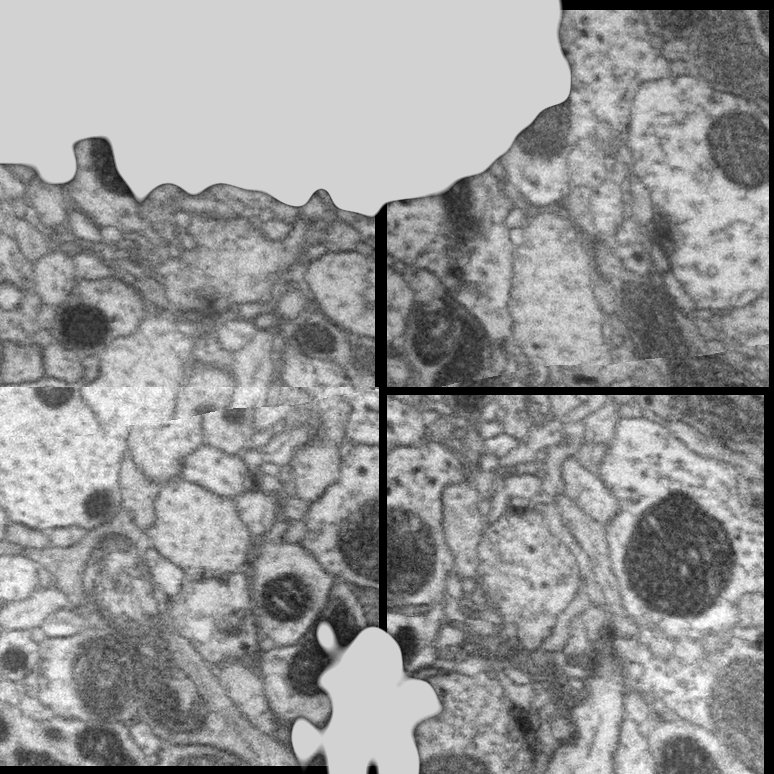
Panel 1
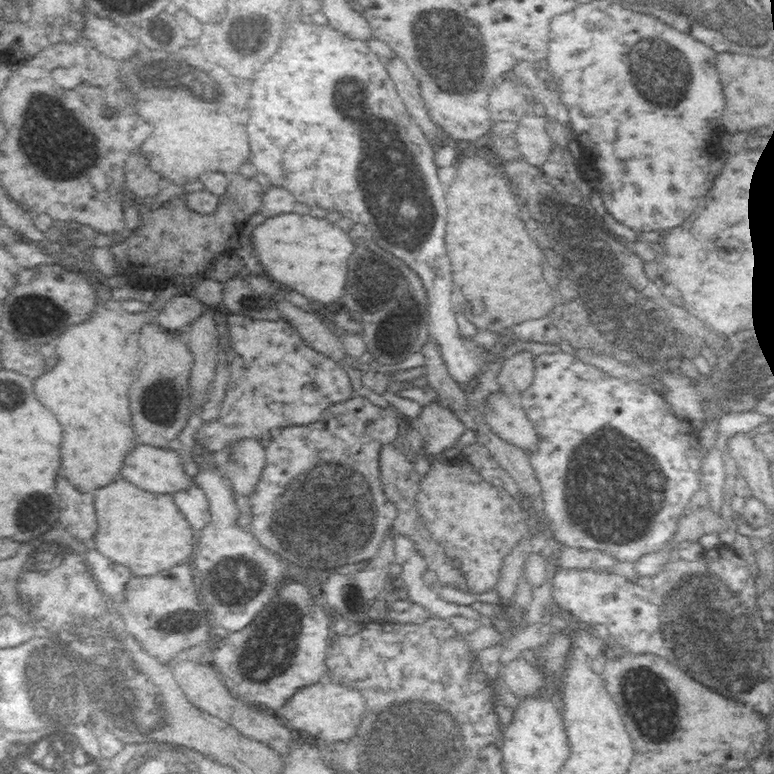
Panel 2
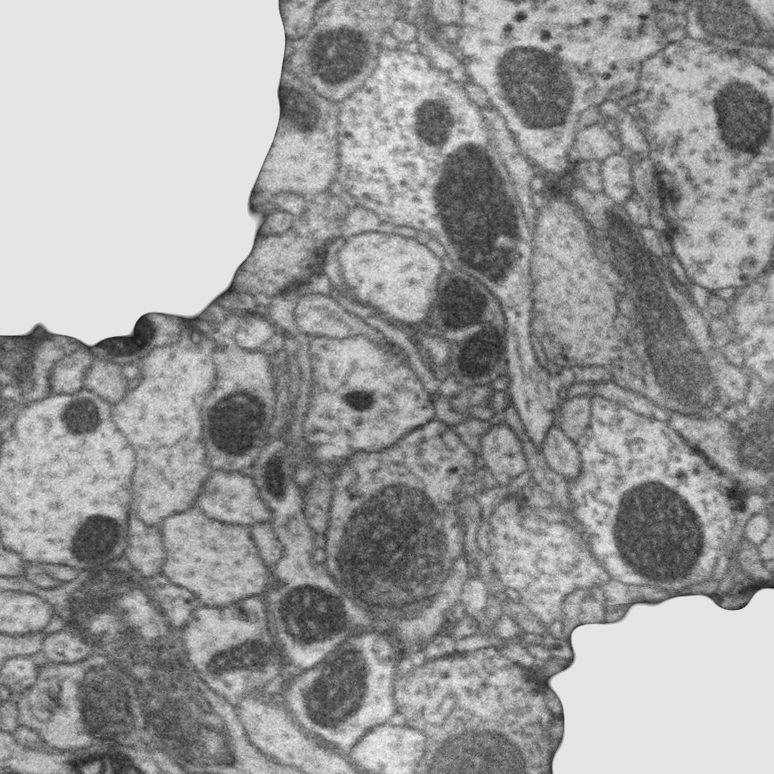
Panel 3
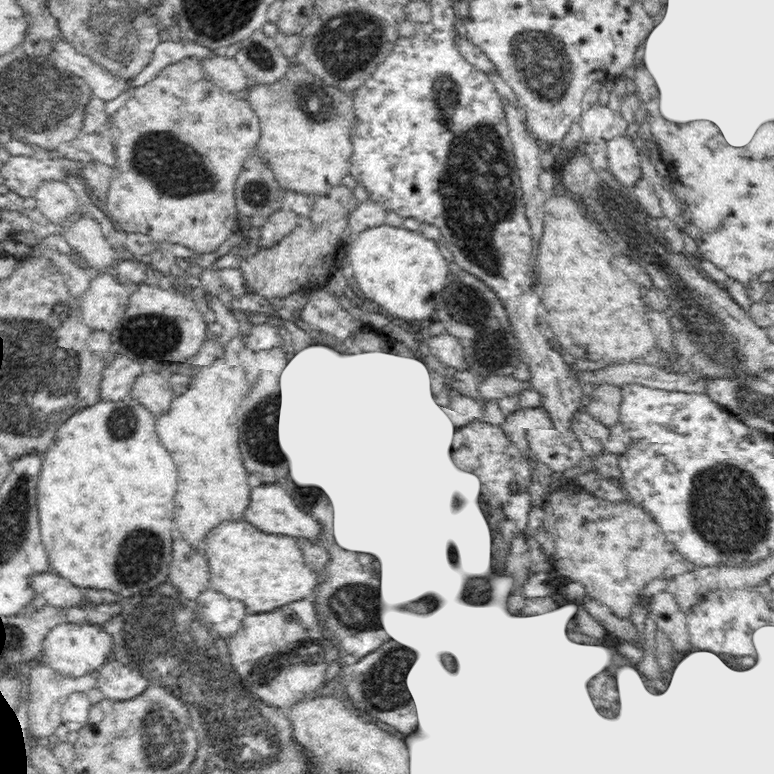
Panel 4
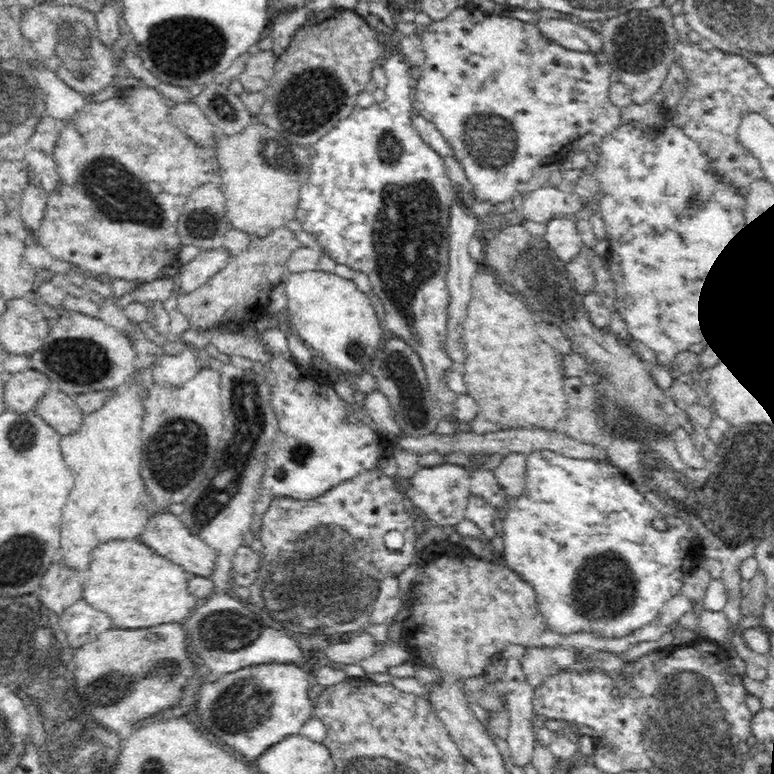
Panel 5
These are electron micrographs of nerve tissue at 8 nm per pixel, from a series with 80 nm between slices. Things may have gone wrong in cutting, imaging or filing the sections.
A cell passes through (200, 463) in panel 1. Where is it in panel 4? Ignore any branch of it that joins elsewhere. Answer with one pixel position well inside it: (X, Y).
(270, 509)

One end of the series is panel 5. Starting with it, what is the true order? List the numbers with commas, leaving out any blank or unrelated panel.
5, 4, 3, 2, 1

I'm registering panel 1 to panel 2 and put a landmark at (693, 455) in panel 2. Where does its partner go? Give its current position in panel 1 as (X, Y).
(759, 533)

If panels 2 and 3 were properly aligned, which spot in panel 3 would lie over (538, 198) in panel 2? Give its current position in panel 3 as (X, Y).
(617, 238)

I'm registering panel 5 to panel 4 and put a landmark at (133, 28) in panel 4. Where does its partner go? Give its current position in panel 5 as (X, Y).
(93, 44)

